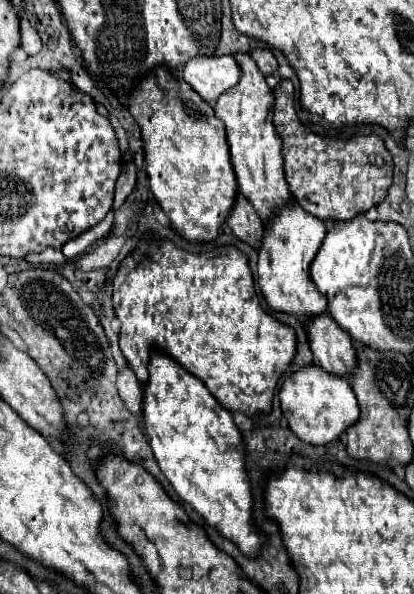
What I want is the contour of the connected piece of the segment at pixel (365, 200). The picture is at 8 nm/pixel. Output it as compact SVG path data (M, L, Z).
M290 79L276 85L274 97L274 125L282 137L286 181L304 211L322 221L348 221L378 205L386 197L392 183L392 155L378 135L364 135L360 139L326 139L310 133L296 115L294 85Z

